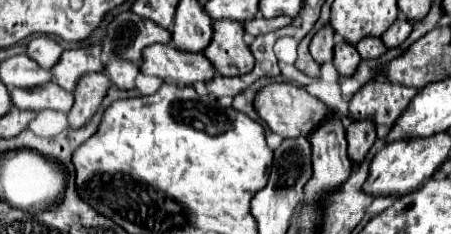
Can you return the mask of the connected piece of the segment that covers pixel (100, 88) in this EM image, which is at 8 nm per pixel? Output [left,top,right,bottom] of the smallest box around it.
[68,73,110,129]

